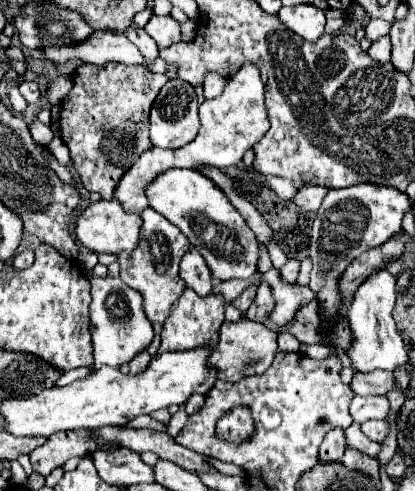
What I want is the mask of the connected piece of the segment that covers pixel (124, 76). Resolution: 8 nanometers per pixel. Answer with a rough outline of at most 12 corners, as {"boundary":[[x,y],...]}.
{"boundary":[[83,64],[59,132],[89,192],[111,200],[153,146],[165,74]]}

